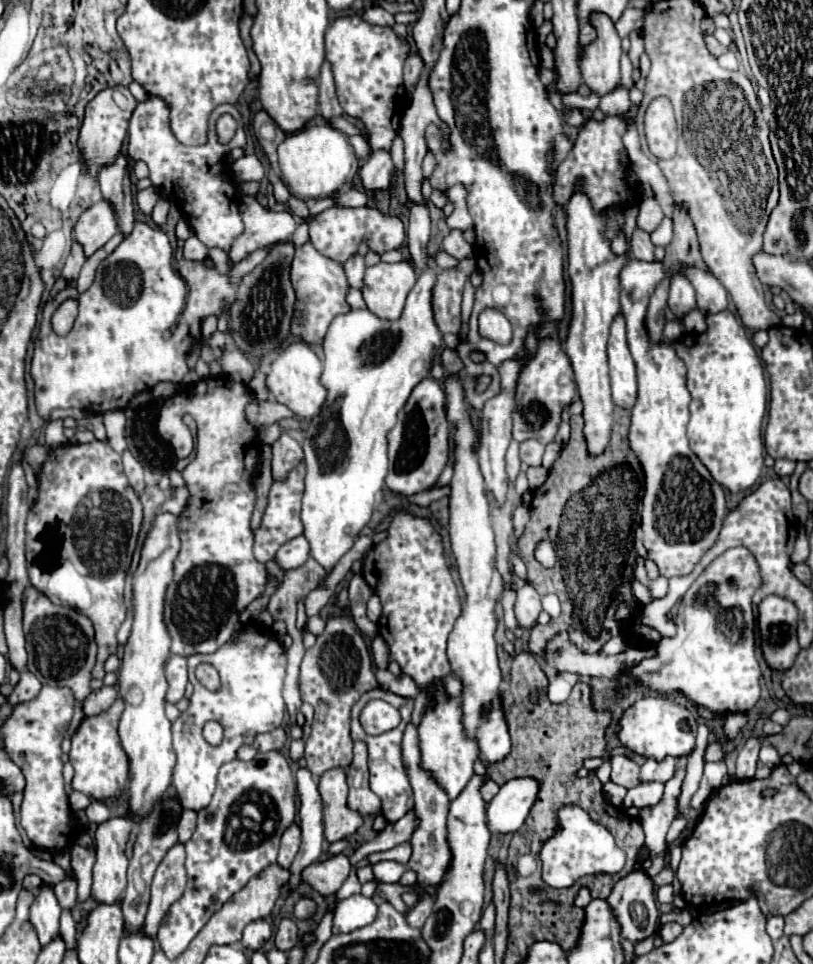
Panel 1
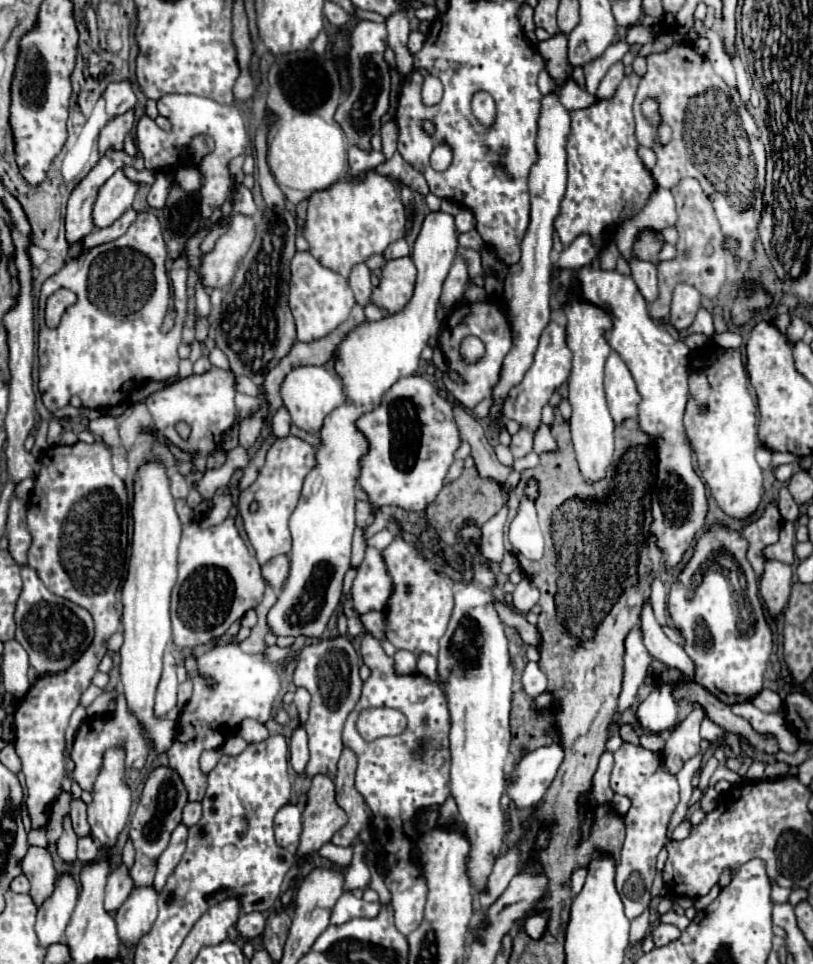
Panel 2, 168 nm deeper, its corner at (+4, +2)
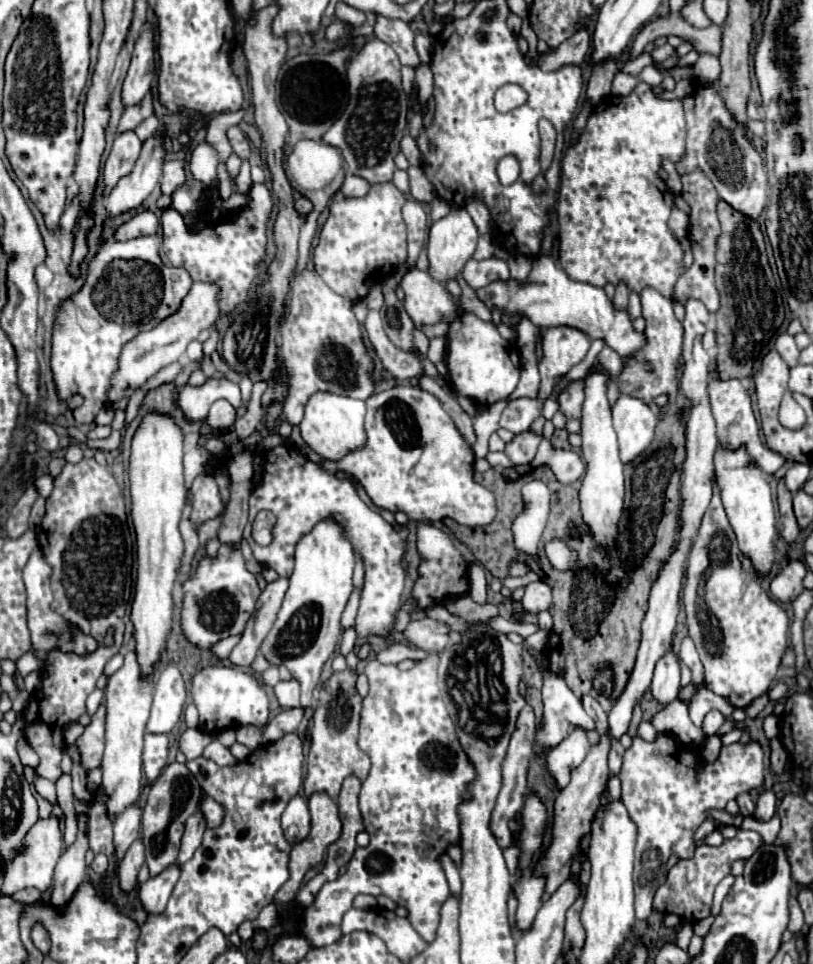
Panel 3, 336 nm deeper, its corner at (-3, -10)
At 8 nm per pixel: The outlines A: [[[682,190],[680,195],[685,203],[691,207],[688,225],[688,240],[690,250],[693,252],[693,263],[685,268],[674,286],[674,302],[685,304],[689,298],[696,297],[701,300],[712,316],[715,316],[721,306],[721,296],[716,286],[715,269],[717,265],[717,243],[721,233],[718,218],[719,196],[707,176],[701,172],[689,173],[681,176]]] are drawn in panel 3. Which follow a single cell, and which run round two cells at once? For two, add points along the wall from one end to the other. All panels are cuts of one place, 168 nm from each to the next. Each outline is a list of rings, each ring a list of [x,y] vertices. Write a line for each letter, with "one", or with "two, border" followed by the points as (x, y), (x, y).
A: one

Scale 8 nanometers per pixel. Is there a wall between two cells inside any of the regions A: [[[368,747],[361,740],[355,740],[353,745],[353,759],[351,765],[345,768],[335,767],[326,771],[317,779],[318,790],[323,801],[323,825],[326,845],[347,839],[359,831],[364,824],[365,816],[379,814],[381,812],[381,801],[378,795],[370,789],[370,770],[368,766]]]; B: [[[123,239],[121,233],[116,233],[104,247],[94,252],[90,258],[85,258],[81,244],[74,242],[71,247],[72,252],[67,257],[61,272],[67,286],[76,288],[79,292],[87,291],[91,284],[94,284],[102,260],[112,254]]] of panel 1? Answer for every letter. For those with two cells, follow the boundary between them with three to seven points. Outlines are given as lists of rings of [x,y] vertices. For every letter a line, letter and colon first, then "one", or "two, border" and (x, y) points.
A: two, border (346, 769), (345, 775), (348, 787), (346, 802), (353, 809), (359, 810), (365, 815)
B: two, border (85, 258), (78, 273), (75, 287)

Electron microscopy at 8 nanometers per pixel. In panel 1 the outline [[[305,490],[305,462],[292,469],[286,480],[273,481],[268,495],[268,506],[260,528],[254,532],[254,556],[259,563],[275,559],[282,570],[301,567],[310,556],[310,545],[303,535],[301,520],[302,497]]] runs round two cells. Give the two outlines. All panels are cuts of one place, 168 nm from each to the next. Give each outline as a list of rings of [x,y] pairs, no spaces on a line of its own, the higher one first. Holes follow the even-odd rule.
[[[305,462],[292,469],[286,480],[273,481],[268,495],[268,506],[264,512],[260,528],[254,532],[254,556],[259,563],[275,559],[278,549],[290,539],[303,534],[301,520],[302,497],[305,490]]]
[[[303,534],[290,539],[278,549],[275,560],[282,570],[289,571],[301,567],[310,556],[310,545]]]

